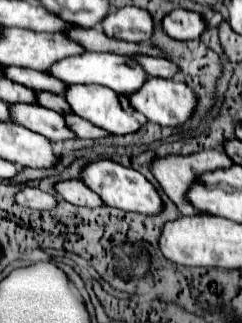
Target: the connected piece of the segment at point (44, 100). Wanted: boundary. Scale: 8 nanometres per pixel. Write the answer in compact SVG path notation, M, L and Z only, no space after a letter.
M36 90L34 94L36 94L36 104L38 104L38 106L50 108L50 110L54 110L54 112L58 112L58 114L60 114L60 112L62 112L62 114L70 112L70 108L66 108L66 102L62 100L62 96L52 94L52 92L42 92L42 90Z

